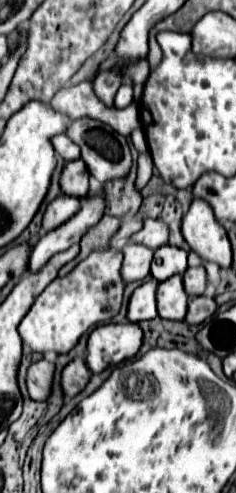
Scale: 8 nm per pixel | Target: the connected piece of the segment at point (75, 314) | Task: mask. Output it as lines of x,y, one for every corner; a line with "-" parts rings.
132,216
128,222
122,222
120,230
114,238
110,238
108,246
94,250
84,262
80,262
70,274
64,278
56,278
48,284
48,288
34,300
32,308
24,316
18,326
18,332
34,352
56,352
66,354
70,352
78,338
90,330
92,326
110,322
122,306
122,294
126,282
120,276
122,268
122,244
132,240
136,232
142,230
146,216

